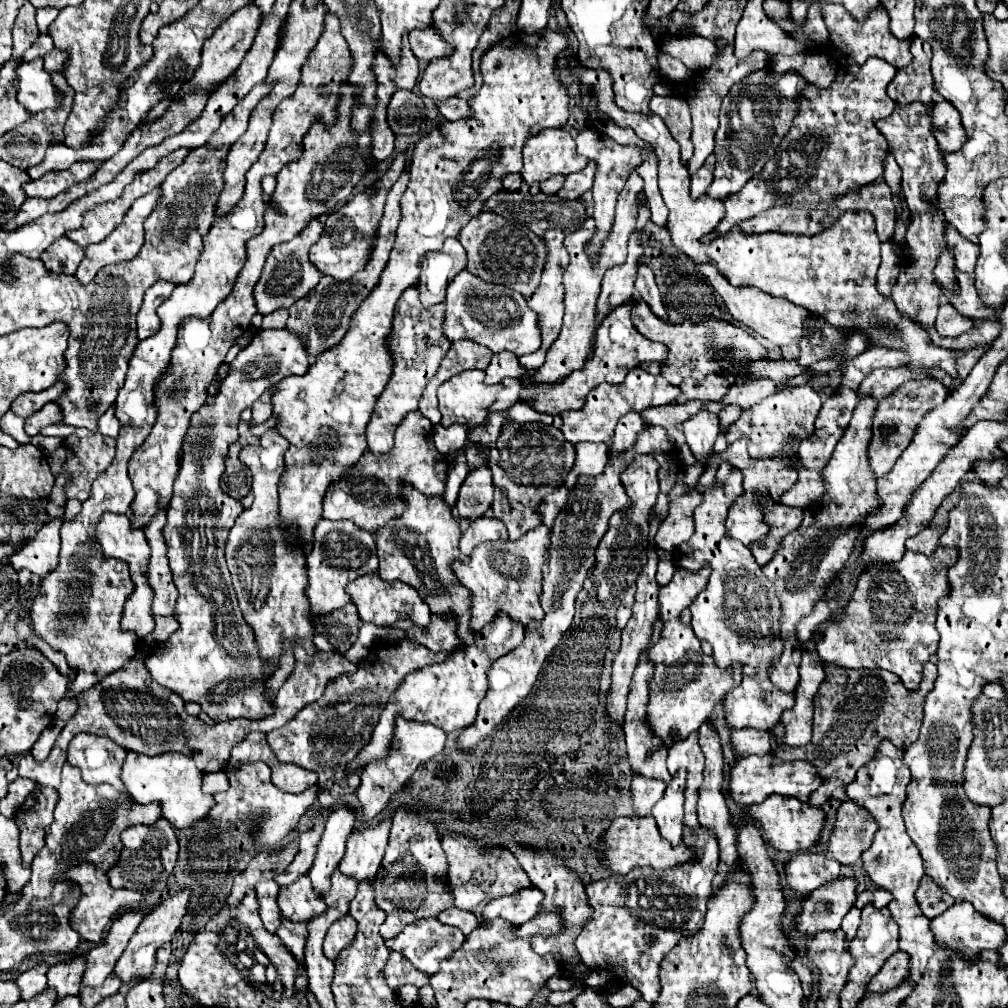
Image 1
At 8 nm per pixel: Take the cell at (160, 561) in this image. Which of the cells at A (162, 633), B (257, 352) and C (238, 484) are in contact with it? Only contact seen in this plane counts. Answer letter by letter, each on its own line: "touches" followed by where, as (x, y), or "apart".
A: touches (163, 615)
B: touches (168, 562)
C: apart

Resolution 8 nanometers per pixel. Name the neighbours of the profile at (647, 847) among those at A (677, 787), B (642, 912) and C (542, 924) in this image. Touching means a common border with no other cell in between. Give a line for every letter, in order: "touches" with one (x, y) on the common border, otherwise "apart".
A: touches (662, 835)
B: touches (682, 863)
C: apart

